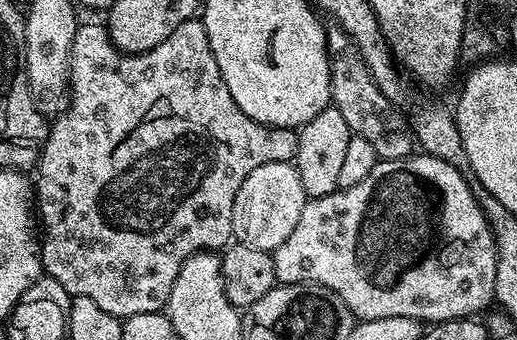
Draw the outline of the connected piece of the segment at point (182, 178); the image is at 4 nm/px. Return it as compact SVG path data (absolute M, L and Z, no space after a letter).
M192 19L181 23L181 27L177 27L177 31L173 31L173 35L169 35L169 39L165 39L161 43L157 43L157 47L153 47L144 53L125 53L119 50L111 41L106 28L102 24L99 25L83 25L80 24L73 35L73 47L71 48L71 75L69 78L69 104L62 115L54 118L53 124L47 130L47 142L43 145L40 152L37 170L39 169L39 185L37 181L37 217L41 222L41 256L43 259L43 273L53 278L57 283L61 283L61 287L65 287L65 291L70 293L72 297L84 297L85 299L93 299L93 303L97 303L97 307L109 311L109 315L120 319L126 319L133 315L145 315L146 313L157 313L167 308L167 300L169 299L169 291L173 291L173 279L177 279L177 271L181 271L181 267L185 263L185 259L189 259L194 253L206 253L208 251L219 251L224 247L230 246L233 241L233 203L237 191L245 182L246 176L252 174L257 167L262 164L294 162L295 152L297 151L297 143L299 142L299 134L294 129L278 129L272 125L262 125L253 119L249 119L249 115L245 115L241 111L241 107L237 107L237 103L233 103L233 95L229 95L229 87L225 87L225 79L221 79L221 67L217 67L217 59L213 59L213 47L209 47L209 35L205 35L205 27L202 20Z

